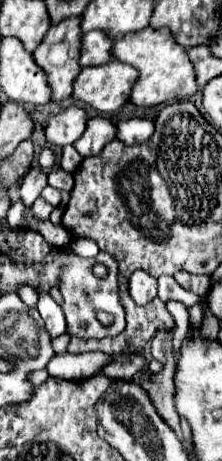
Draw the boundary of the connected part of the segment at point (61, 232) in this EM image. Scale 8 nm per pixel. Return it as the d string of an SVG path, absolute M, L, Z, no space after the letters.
M35 219L35 230L54 247L61 248L70 242L70 234L63 225L54 225L50 220L40 221Z

